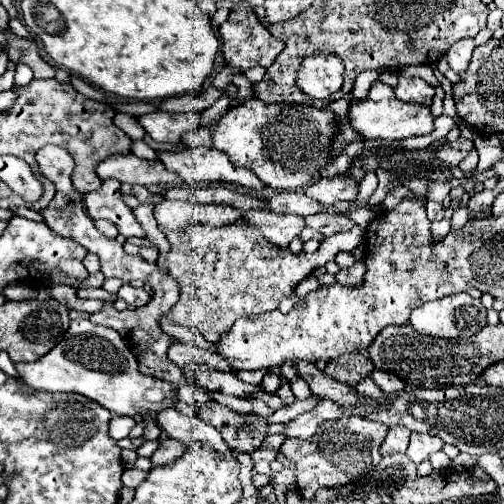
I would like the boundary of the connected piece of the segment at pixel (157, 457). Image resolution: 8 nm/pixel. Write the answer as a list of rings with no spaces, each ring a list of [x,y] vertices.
[[[166,437],[166,439],[160,439],[160,447],[154,451],[150,461],[152,461],[154,467],[168,465],[170,461],[176,461],[182,453],[184,453],[184,445],[180,441],[174,441],[174,439]]]

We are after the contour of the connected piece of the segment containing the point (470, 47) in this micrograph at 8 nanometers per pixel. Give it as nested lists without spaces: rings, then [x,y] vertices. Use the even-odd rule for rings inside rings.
[[[462,39],[454,45],[450,45],[450,49],[446,53],[446,59],[456,73],[462,73],[470,65],[472,51],[474,51],[474,39]]]

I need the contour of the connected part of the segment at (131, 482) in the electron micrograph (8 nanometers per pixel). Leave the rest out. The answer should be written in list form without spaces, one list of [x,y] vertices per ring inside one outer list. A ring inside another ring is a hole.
[[[132,467],[132,469],[126,469],[126,471],[124,471],[124,475],[122,475],[122,483],[124,483],[126,487],[136,489],[136,487],[146,479],[146,475],[148,475],[148,471],[140,471],[140,469]]]

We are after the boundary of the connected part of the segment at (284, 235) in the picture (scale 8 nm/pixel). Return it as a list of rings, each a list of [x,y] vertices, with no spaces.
[[[250,211],[242,223],[252,225],[262,231],[262,235],[278,247],[288,247],[288,243],[300,235],[304,229],[304,219],[298,215],[280,215],[272,211]]]

